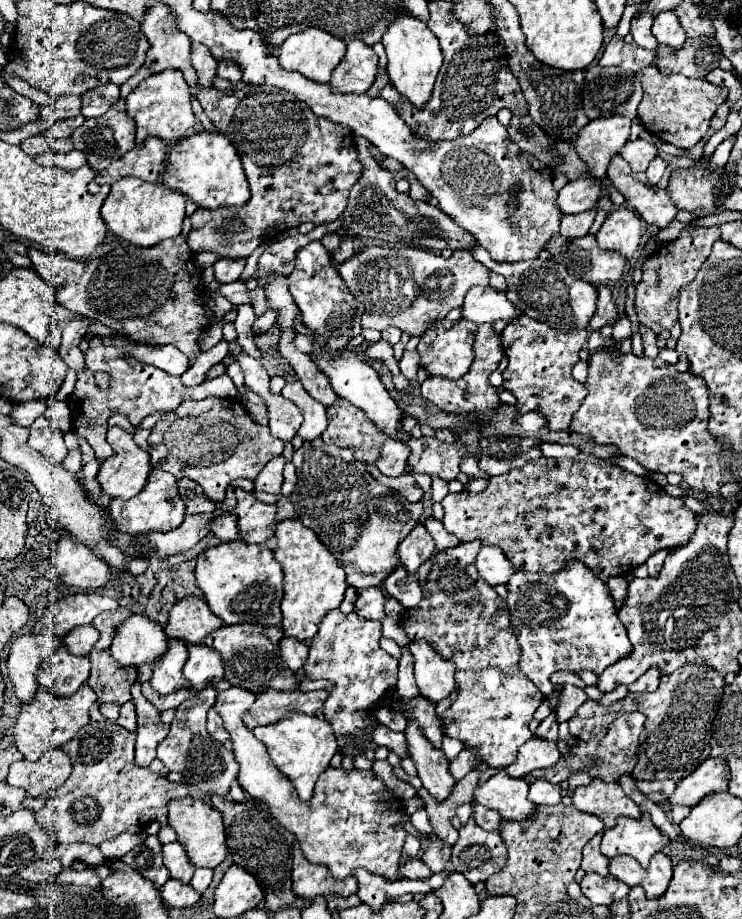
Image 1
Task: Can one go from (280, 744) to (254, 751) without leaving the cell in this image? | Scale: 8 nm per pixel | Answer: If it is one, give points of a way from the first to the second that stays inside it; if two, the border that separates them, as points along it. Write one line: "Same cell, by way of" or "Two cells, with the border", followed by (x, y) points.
Two cells, with the border (253, 731), (253, 734), (267, 747), (267, 752), (275, 766), (293, 783), (298, 796)

